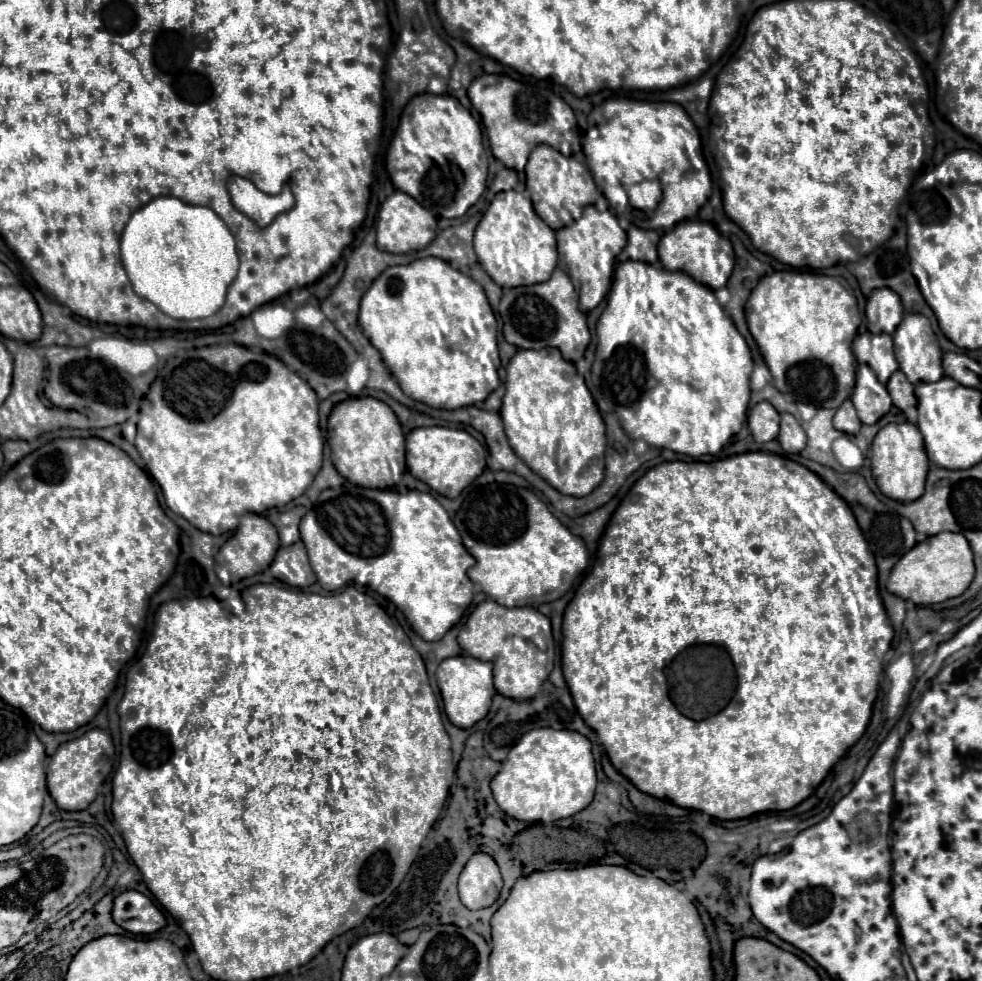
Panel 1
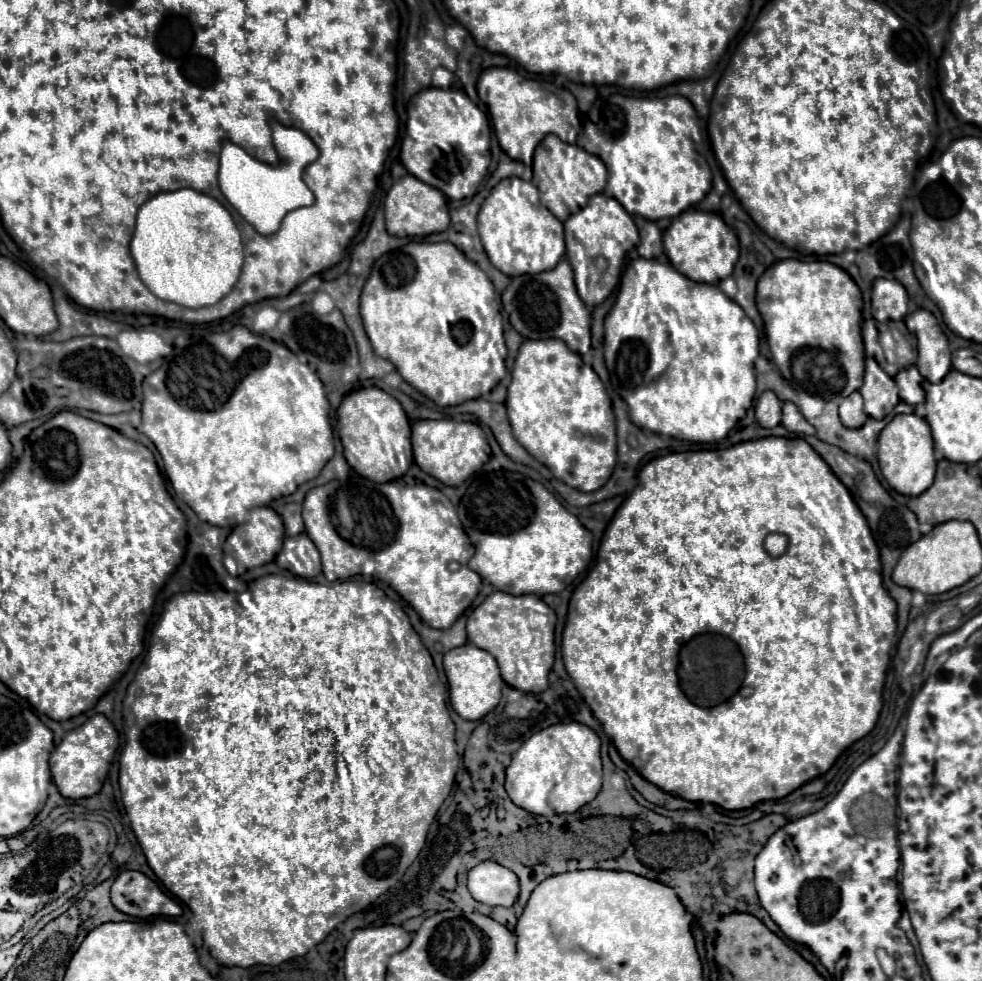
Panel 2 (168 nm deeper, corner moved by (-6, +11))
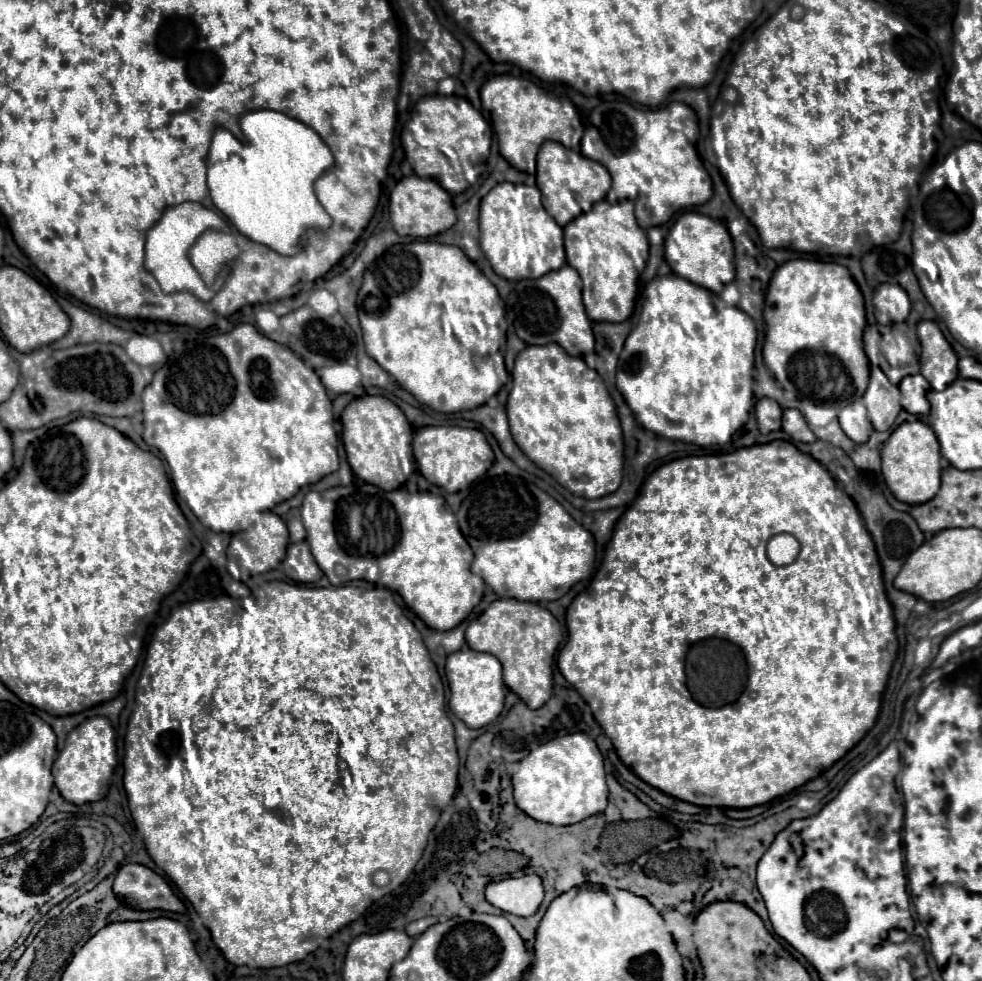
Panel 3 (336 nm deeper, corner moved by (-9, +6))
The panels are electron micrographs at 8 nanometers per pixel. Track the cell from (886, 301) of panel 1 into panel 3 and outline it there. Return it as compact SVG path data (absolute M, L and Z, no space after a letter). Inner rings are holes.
M883 284L875 290L875 318L879 324L905 322L911 310L907 292L895 284Z

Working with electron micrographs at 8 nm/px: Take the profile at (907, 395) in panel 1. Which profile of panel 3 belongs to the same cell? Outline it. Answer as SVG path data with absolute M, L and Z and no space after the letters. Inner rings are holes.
M907 376L901 380L899 390L901 390L901 406L909 412L909 414L917 414L917 416L925 416L929 414L929 402L927 402L927 392L929 392L929 382L921 376Z

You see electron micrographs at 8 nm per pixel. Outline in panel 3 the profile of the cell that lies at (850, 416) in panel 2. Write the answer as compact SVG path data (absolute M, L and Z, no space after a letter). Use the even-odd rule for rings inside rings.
M861 400L857 402L851 402L849 406L845 406L841 412L839 412L839 424L843 428L843 432L853 440L853 442L867 442L871 432L873 432L873 426L867 418L867 410L863 406Z

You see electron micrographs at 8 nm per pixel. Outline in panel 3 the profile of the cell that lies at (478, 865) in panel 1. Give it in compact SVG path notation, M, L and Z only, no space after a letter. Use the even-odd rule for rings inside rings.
M537 874L493 882L485 890L485 898L493 906L515 916L533 916L539 910L543 896L543 880Z

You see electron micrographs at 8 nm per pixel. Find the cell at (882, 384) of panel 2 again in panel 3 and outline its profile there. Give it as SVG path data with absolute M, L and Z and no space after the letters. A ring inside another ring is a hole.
M881 368L871 370L871 380L867 392L863 394L863 404L867 406L867 418L879 432L889 430L901 412L901 392L887 380Z

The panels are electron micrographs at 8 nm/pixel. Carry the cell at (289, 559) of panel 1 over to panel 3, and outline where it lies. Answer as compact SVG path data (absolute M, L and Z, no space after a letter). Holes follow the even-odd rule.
M297 542L297 544L287 546L287 558L283 560L283 572L291 580L303 582L303 584L317 582L323 576L307 542Z

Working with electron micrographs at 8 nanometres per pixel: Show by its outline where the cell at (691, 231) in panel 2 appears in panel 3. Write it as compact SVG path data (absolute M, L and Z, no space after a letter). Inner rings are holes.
M699 212L681 214L679 220L669 230L663 250L665 250L667 264L677 276L687 278L689 282L703 286L715 294L721 294L723 288L735 278L731 236L721 222L705 214L699 214Z

